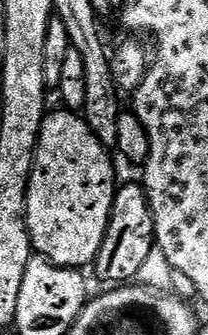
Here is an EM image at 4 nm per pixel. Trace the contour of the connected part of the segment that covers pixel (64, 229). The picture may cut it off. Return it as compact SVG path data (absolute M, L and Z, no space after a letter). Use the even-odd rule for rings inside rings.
M50 110L41 126L39 145L27 189L25 223L29 226L29 240L33 242L33 250L40 258L49 259L60 267L85 269L88 263L90 266L96 260L103 245L113 208L113 194L117 192L119 179L113 176L110 152L98 141L95 133L91 133L84 118L72 110L60 110Z

